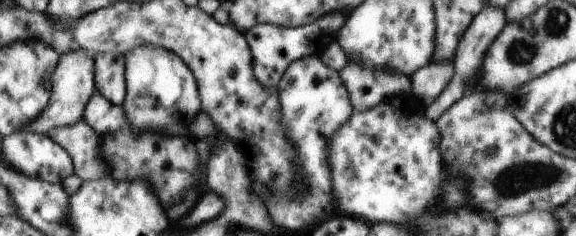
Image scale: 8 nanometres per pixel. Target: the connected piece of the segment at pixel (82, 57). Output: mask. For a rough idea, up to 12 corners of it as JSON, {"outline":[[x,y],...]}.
{"outline":[[62,54],[52,96],[22,132],[48,134],[83,120],[96,92],[94,61]]}

